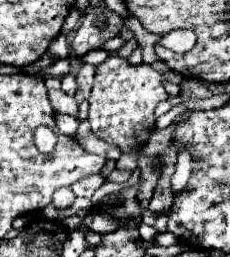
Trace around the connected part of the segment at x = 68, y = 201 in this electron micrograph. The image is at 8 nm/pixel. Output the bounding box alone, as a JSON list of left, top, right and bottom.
[53,187,75,209]

